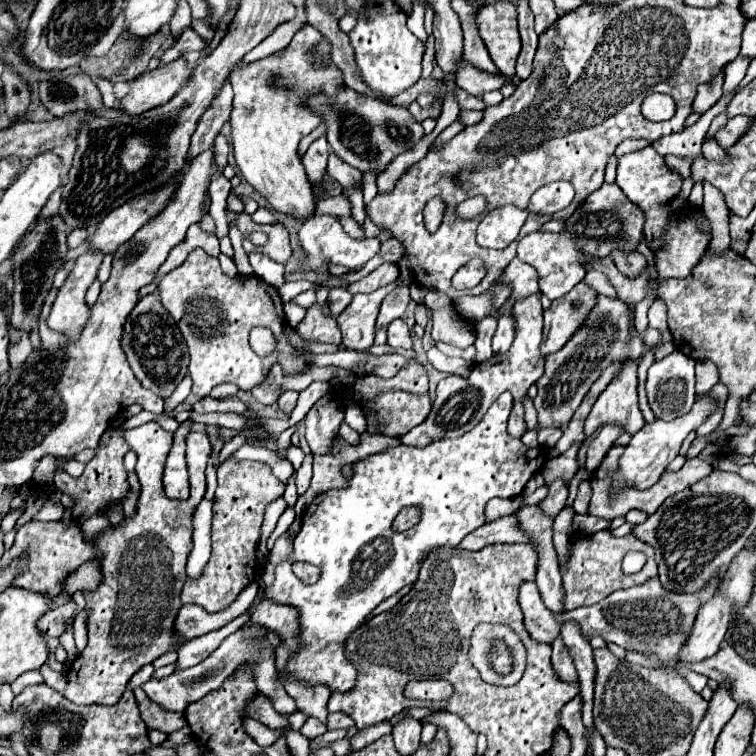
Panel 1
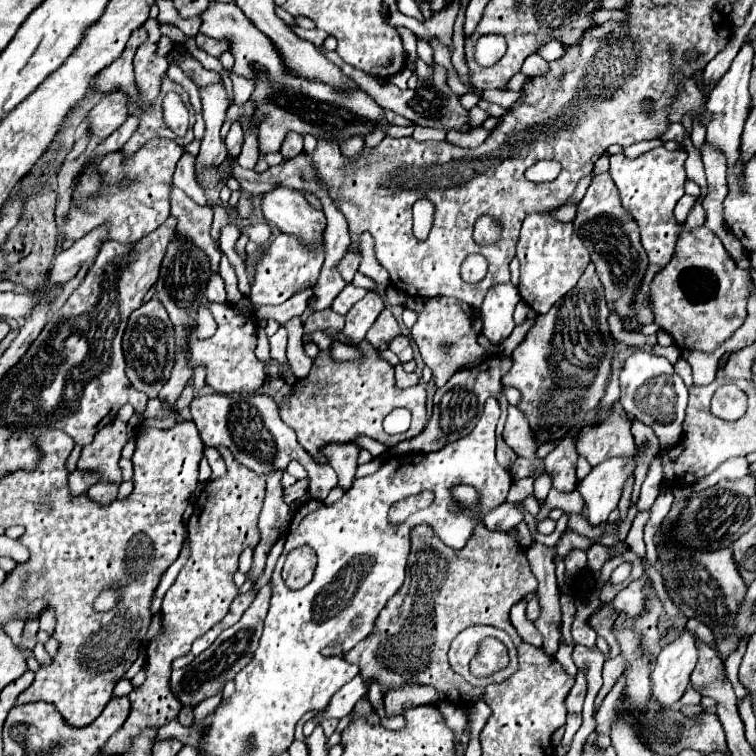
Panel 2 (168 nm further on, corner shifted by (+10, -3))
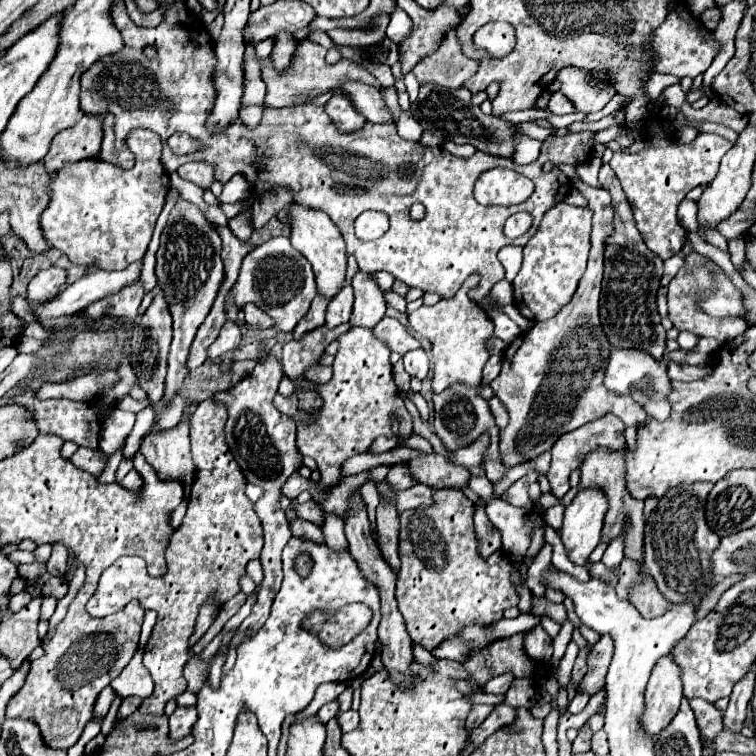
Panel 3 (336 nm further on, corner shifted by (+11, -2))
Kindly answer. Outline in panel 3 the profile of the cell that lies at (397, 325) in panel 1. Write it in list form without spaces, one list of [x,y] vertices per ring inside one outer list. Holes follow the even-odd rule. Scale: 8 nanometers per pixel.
[[[417,348],[417,350],[409,350],[403,354],[403,364],[405,364],[405,370],[411,374],[411,376],[417,376],[417,378],[425,378],[427,372],[429,372],[429,358],[427,354]]]

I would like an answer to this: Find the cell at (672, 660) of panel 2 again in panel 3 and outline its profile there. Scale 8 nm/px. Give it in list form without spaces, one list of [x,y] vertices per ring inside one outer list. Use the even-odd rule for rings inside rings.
[[[665,654],[657,660],[645,690],[645,712],[641,720],[647,734],[657,736],[675,718],[681,698],[681,668],[677,666],[673,654]]]

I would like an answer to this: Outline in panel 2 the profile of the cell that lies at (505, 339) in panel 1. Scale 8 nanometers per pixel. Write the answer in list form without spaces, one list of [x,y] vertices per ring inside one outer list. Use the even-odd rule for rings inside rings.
[[[498,283],[490,287],[480,307],[482,311],[482,333],[490,343],[500,345],[514,329],[514,307],[520,301],[518,289],[512,283]]]

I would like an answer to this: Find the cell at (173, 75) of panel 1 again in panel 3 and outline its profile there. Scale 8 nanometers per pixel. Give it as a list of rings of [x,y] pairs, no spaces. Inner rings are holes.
[[[83,114],[79,122],[71,128],[59,132],[45,156],[45,166],[49,172],[61,170],[73,162],[93,158],[103,140],[103,118],[95,114]]]

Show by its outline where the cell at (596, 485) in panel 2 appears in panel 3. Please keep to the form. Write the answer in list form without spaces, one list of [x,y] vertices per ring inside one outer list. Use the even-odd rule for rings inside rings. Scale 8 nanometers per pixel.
[[[581,488],[575,500],[565,508],[561,540],[575,564],[585,564],[601,540],[601,526],[609,510],[607,496],[601,488]]]

